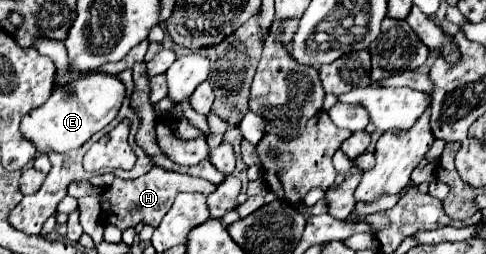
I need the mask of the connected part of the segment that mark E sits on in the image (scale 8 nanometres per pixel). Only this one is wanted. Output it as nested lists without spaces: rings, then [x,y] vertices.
[[[102,71],[84,73],[82,77],[62,85],[56,93],[50,95],[50,99],[44,105],[30,111],[22,119],[20,129],[24,137],[28,137],[36,145],[38,151],[68,153],[72,149],[82,147],[94,133],[104,129],[120,111],[124,97],[126,97],[126,87],[116,75]]]

